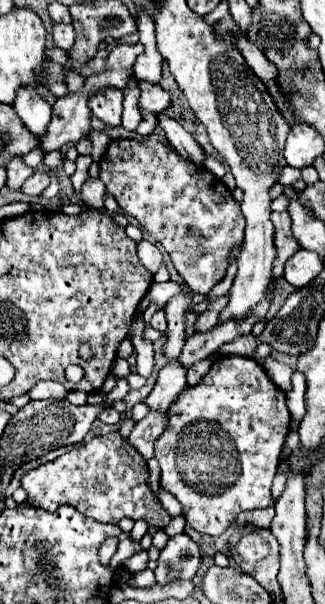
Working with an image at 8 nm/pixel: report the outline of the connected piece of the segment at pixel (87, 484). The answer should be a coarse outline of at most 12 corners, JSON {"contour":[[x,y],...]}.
{"contour":[[110,432],[24,474],[32,506],[164,528],[144,456]]}

